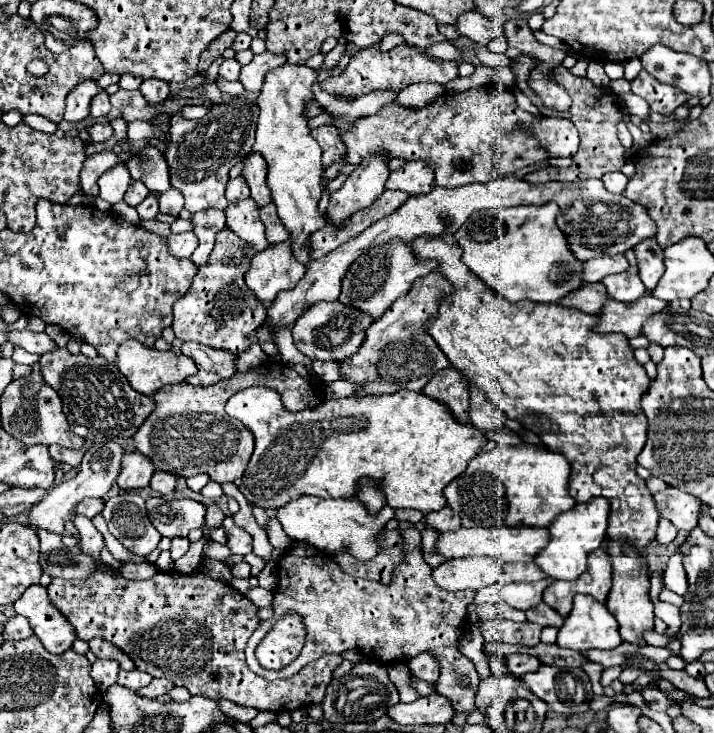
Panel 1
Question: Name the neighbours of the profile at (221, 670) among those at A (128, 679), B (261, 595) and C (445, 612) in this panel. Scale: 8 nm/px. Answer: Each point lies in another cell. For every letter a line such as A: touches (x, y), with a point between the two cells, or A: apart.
A: touches (144, 672)
B: touches (251, 601)
C: touches (277, 678)

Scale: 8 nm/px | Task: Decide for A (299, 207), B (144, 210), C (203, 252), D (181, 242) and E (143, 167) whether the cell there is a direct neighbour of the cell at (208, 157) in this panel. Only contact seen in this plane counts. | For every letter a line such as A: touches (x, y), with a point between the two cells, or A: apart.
A: touches (255, 126)
B: apart
C: touches (208, 209)
D: apart
E: touches (168, 168)

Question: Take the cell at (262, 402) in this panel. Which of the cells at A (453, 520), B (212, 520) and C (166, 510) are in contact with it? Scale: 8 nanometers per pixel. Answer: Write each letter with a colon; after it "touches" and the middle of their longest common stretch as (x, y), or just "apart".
A: touches (436, 510)
B: apart
C: apart

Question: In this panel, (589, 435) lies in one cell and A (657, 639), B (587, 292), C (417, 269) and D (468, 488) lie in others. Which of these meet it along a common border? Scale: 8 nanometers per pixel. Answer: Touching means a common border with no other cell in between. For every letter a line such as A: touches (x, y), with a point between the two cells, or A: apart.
A: touches (643, 634)
B: touches (575, 309)
C: touches (421, 258)
D: touches (569, 465)

